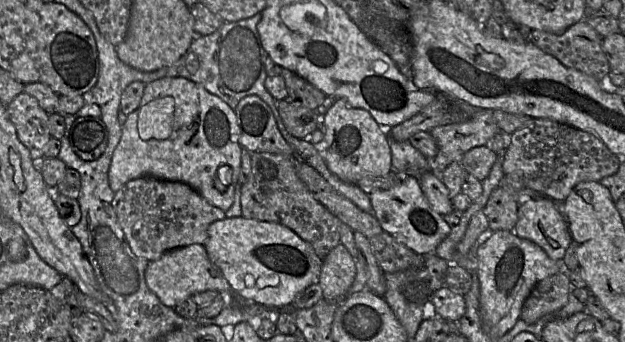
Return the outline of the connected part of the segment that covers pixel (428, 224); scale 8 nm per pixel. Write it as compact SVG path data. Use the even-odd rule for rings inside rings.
M402 175L401 181L392 188L374 191L368 195L374 216L382 230L415 253L434 253L450 233L450 226L443 216L432 208L414 175Z

